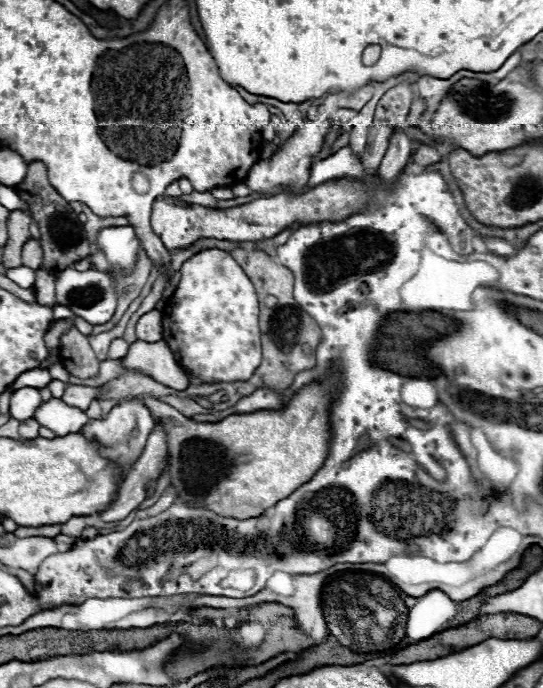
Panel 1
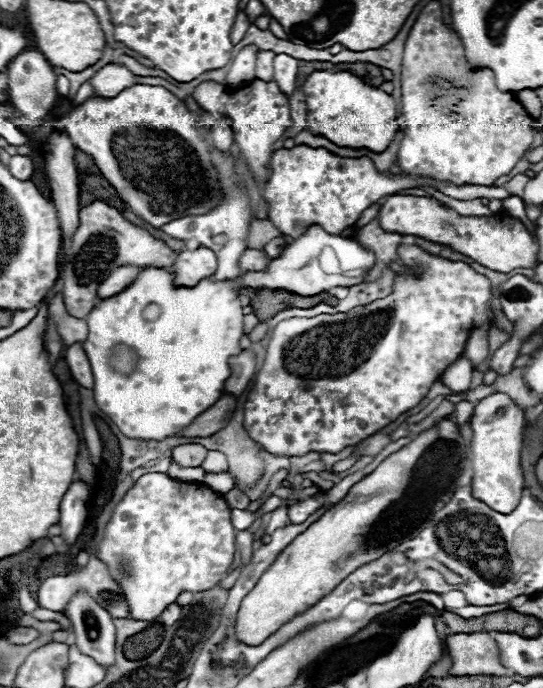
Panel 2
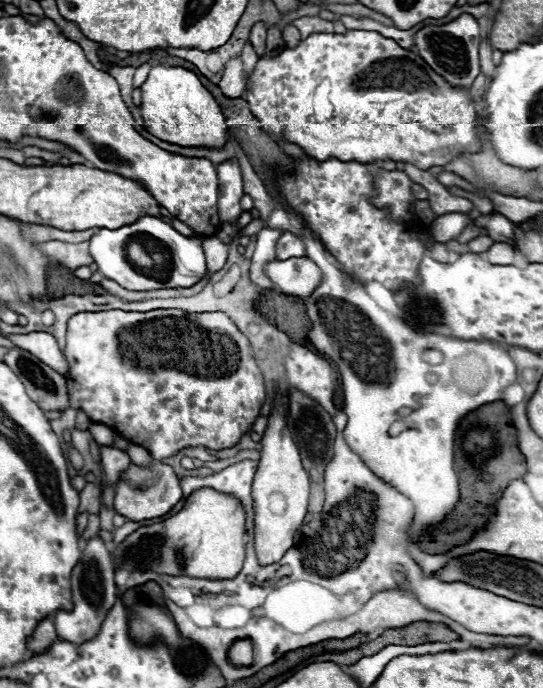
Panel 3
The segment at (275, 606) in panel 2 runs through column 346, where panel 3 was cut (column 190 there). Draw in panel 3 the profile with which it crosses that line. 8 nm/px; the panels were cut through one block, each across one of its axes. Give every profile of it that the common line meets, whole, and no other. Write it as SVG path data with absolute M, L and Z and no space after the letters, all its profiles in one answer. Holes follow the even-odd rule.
M198 488L186 500L178 514L156 526L142 526L132 532L116 550L118 564L130 568L152 568L158 574L198 576L198 578L234 578L244 564L246 512L238 498L214 488Z

